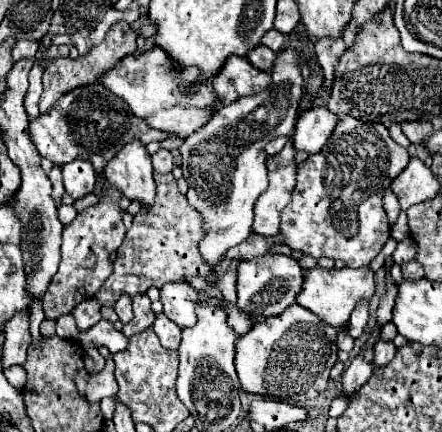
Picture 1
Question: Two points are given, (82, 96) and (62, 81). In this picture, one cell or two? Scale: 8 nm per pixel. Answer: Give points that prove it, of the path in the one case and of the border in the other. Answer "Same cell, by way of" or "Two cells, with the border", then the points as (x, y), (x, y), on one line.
Two cells, with the border (41, 114), (49, 114), (52, 111), (53, 105), (56, 105), (61, 97), (70, 93), (73, 89), (100, 82)

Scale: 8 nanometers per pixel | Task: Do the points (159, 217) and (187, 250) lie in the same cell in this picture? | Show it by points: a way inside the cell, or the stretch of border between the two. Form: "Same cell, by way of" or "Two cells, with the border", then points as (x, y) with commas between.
Same cell, by way of (171, 235)

